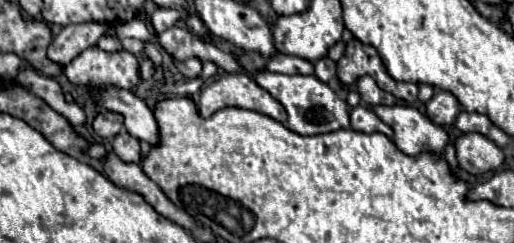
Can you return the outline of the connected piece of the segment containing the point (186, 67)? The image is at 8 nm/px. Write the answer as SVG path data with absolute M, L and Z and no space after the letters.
M191 58L191 60L185 60L185 62L175 62L179 72L187 78L197 78L201 74L201 62L197 58Z

